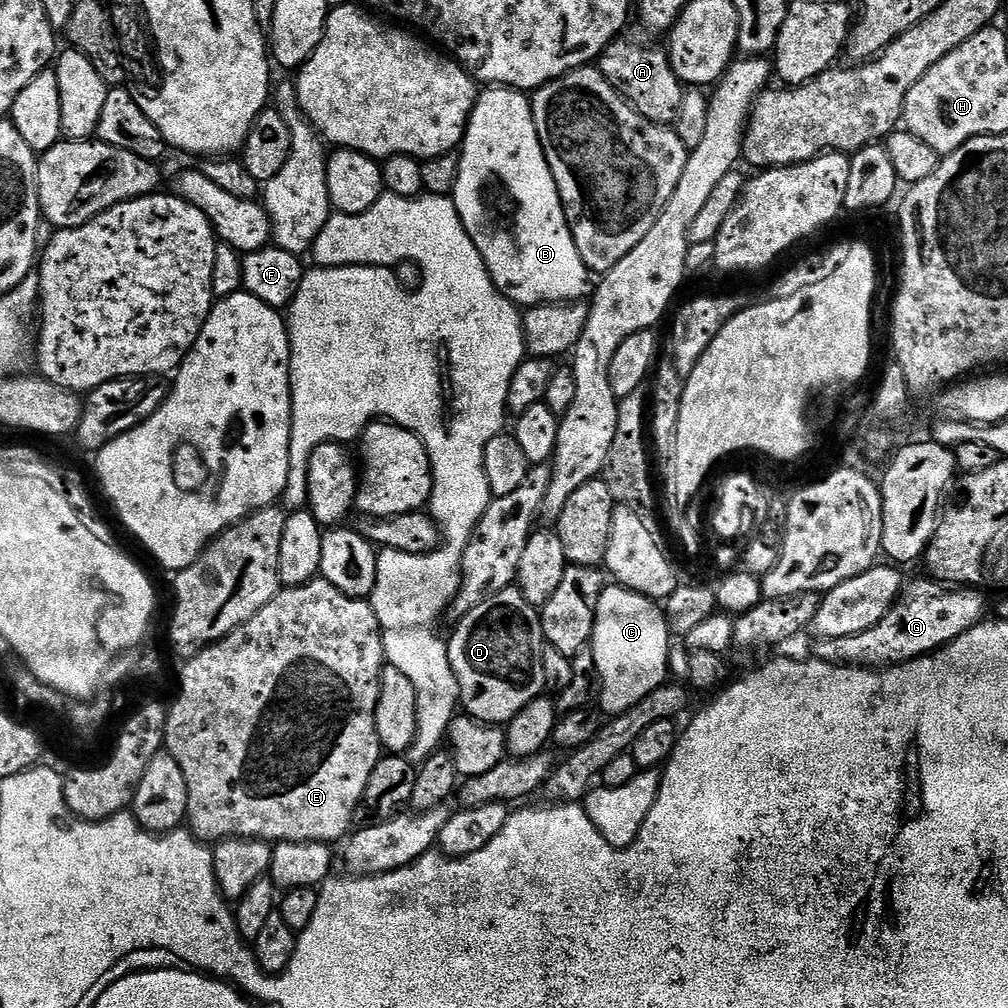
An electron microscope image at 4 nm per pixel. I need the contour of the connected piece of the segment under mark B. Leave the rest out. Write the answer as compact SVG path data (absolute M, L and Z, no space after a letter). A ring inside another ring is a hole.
M485 87L477 95L472 115L468 117L458 159L460 169L454 193L456 209L478 254L482 254L496 289L517 306L583 301L590 292L590 273L578 254L578 246L574 246L558 186L534 126L529 97L514 88Z

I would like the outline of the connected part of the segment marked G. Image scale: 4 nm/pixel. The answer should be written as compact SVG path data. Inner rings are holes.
M935 578L923 579L909 579L905 583L899 600L892 605L886 618L878 622L878 626L870 626L870 630L862 630L846 638L817 639L811 655L837 666L883 670L903 664L905 660L917 660L920 656L939 652L962 634L985 623L988 600L981 589L953 586Z

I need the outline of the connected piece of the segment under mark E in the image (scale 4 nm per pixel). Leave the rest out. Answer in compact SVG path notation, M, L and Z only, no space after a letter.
M322 578L307 580L304 584L299 584L293 588L285 587L269 604L262 606L262 610L258 610L258 614L254 614L254 618L250 618L242 627L235 628L232 633L228 636L223 636L215 644L201 647L193 656L196 657L193 660L186 661L184 669L180 672L180 693L177 694L176 701L170 704L168 708L168 721L164 727L164 748L174 758L174 762L178 762L178 766L182 766L182 774L186 774L186 782L188 783L188 818L186 824L192 835L197 840L205 842L227 840L229 836L251 836L275 842L276 844L322 843L331 845L333 843L332 840L341 839L340 841L343 841L353 827L352 815L362 798L362 790L366 790L366 782L370 780L370 774L382 755L380 739L376 733L376 707L378 706L378 698L380 697L380 681L382 679L382 669L386 664L386 657L384 654L382 629L378 618L374 614L371 603L367 599L355 600L353 596L342 594L336 586L330 586L330 582L326 582Z

